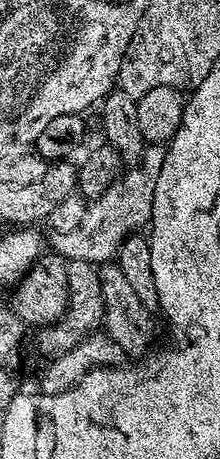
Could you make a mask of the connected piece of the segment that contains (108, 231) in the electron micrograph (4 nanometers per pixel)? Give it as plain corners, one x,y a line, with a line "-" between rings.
161,143
146,144
143,155
136,165
126,168
120,177
103,191
103,195
92,198
86,204
83,223
75,231
53,233
52,252
59,254
66,261
83,259
98,267
112,262
117,256
119,247
129,237
144,230
153,220
155,203
155,183
163,167
166,146

